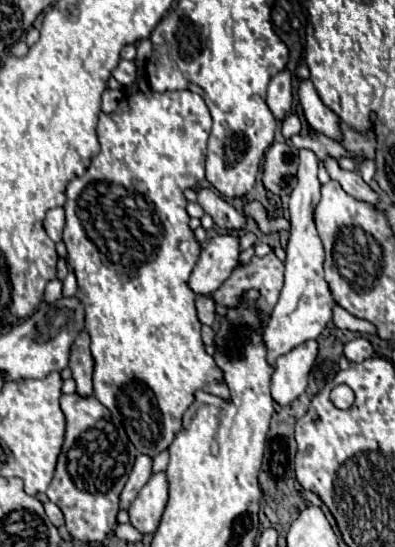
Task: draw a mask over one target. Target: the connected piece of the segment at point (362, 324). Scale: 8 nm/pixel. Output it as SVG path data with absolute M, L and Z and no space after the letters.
M335 307L335 309L333 309L333 323L335 323L339 329L357 331L357 333L361 333L361 335L365 335L365 333L367 333L367 335L373 335L373 333L377 333L377 329L375 329L373 323L369 323L369 321L365 321L365 319L359 319L359 317L347 313L347 311L341 309L341 307Z

